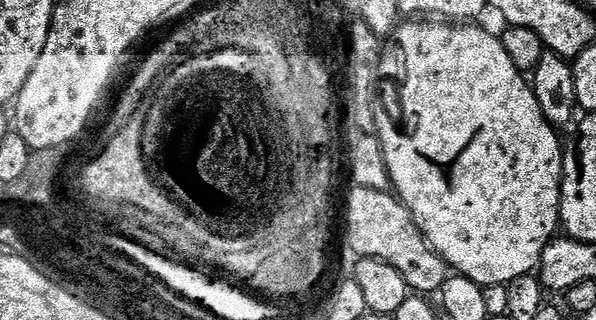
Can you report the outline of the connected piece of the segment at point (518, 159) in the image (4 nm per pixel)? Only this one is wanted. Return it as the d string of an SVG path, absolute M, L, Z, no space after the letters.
M404 22L399 25L391 33L390 41L388 44L383 45L380 54L379 63L379 75L384 75L390 83L396 84L396 100L400 103L400 112L382 112L382 110L376 112L376 124L375 134L380 140L381 152L384 155L386 170L389 172L389 178L391 180L391 187L394 189L395 195L398 197L401 204L403 204L405 210L412 215L412 221L416 223L416 229L421 232L428 243L434 249L434 251L448 263L449 269L453 273L470 278L474 282L478 282L481 286L487 285L507 285L510 282L514 282L514 278L522 278L523 276L535 273L537 271L540 258L546 246L557 235L558 229L561 227L560 223L560 180L563 178L563 158L565 149L560 148L560 140L556 137L557 129L549 123L548 119L542 114L542 110L538 106L538 100L536 95L532 93L531 83L526 79L525 73L520 72L515 66L514 62L510 62L510 54L506 54L506 46L503 39L499 35L491 36L484 28L475 28L477 25L472 22Z

